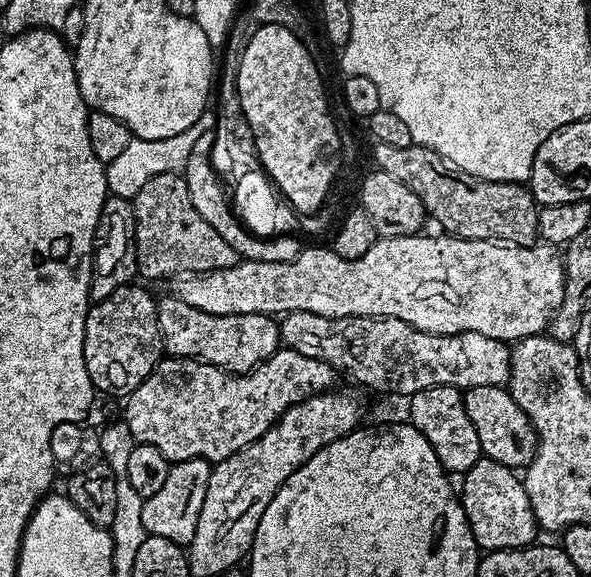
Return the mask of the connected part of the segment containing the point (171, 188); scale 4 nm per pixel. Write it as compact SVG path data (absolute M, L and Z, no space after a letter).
M170 173L153 176L142 185L133 199L135 208L135 251L139 274L147 278L171 278L184 274L204 274L210 270L224 270L236 266L241 261L237 251L217 232L213 232L210 224L205 224L204 218L193 208L193 200L189 200L189 188L185 184L182 173Z

